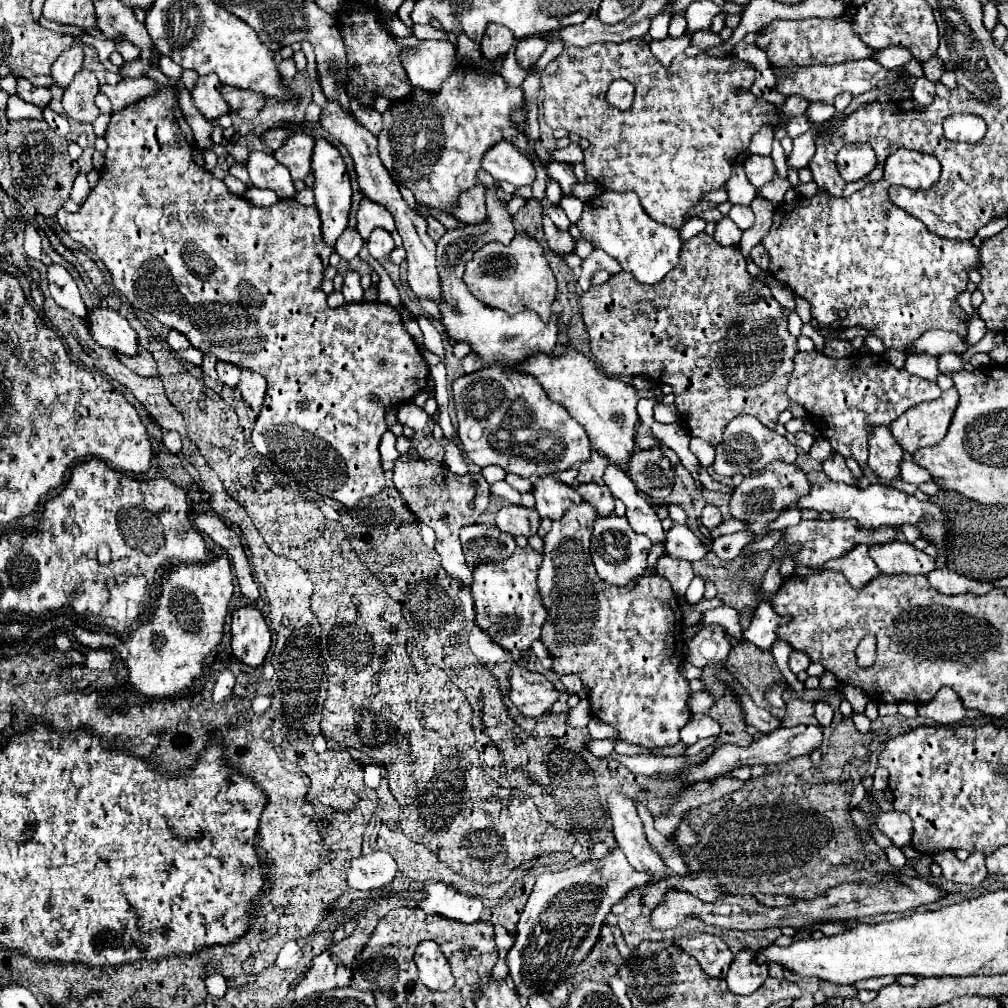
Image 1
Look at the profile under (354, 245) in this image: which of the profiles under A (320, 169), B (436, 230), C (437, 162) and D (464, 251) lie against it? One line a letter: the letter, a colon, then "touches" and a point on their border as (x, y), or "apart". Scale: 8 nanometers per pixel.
A: touches (339, 235)
B: apart
C: apart
D: apart

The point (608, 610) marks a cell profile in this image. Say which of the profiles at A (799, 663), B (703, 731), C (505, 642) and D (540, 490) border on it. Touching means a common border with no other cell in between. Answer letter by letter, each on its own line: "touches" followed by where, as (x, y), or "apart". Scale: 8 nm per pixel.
A: apart
B: touches (683, 727)
C: touches (540, 596)
D: touches (567, 510)

